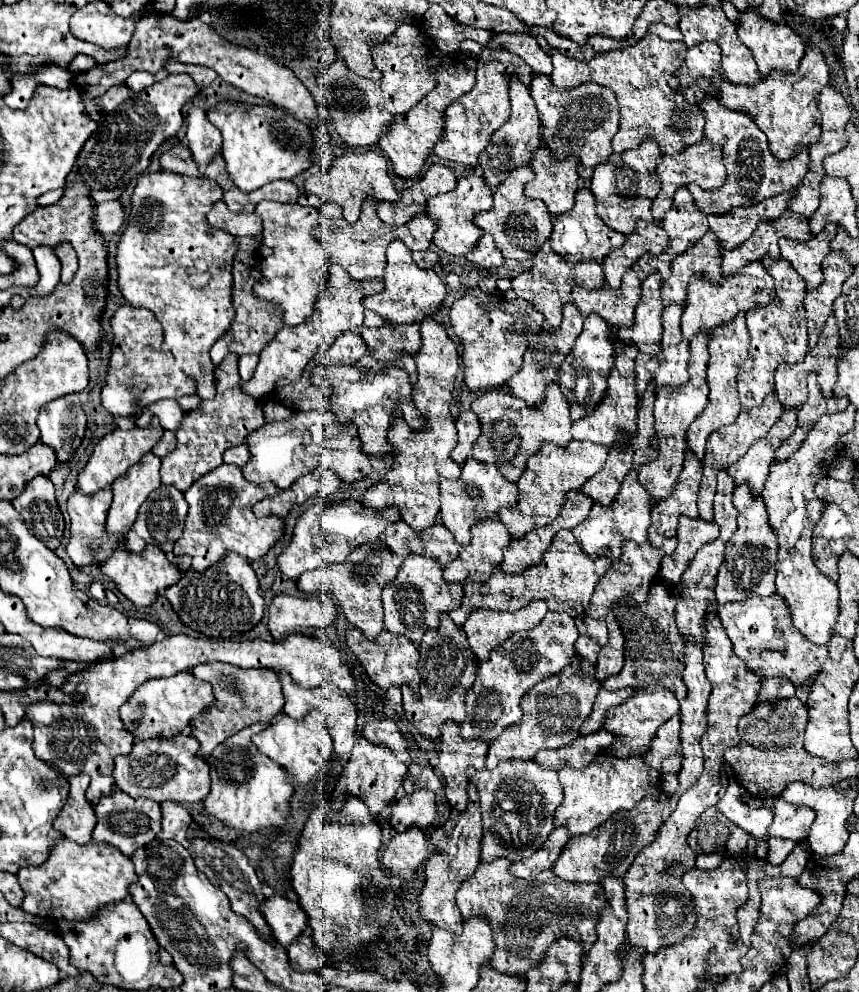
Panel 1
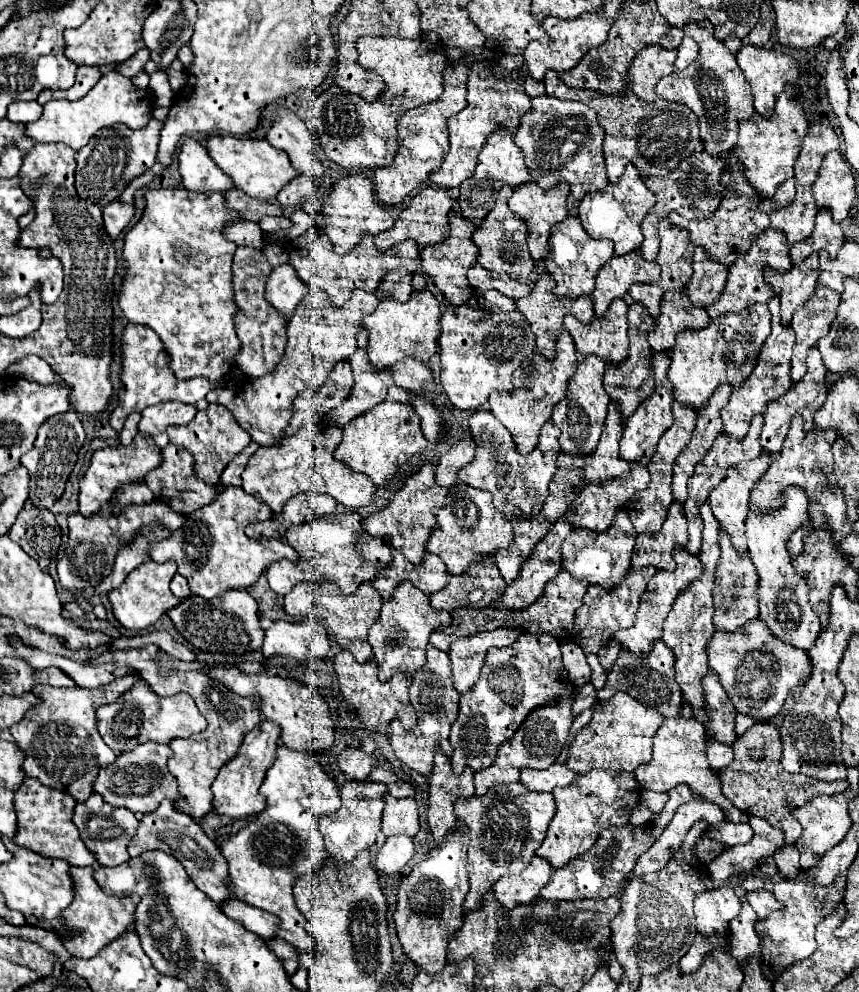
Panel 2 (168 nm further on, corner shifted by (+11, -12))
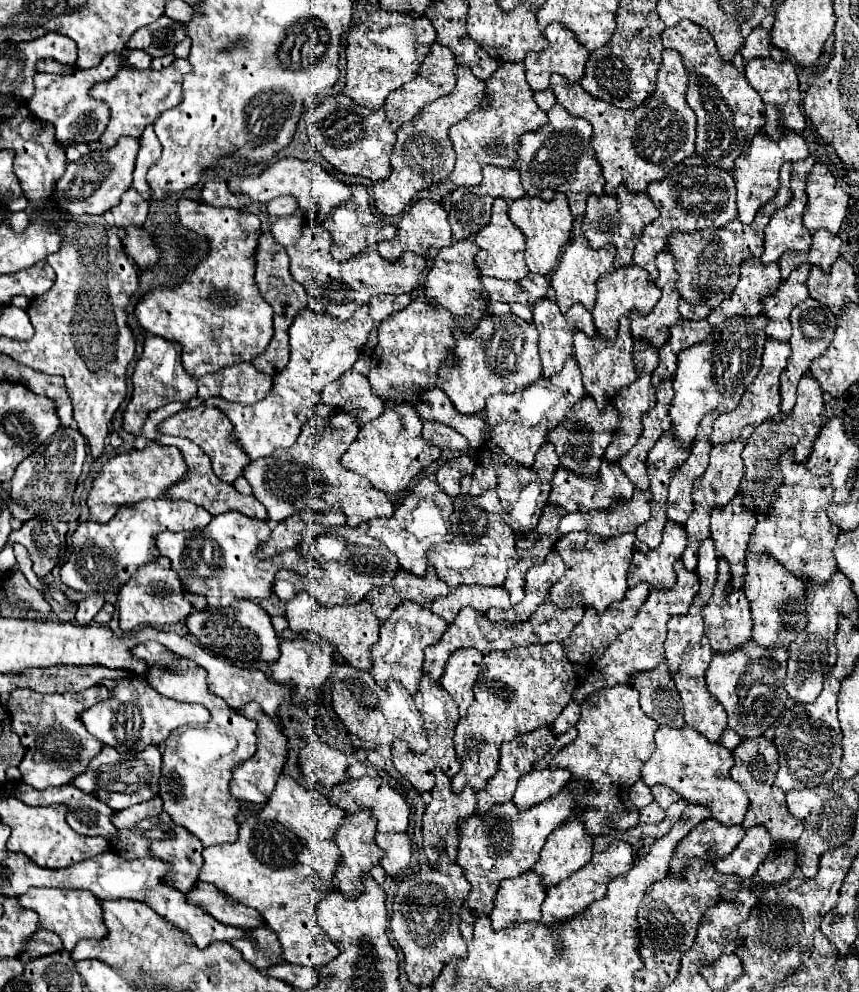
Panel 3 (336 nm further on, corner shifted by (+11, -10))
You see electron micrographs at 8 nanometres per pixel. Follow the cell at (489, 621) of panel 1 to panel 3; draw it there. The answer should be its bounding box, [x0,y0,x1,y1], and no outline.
[441,650,483,718]

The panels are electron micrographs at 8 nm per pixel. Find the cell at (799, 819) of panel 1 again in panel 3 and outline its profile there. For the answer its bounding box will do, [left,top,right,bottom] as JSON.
[715,826,771,880]

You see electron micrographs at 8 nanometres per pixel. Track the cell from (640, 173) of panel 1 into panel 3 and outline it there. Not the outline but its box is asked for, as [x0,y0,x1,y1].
[583,188,659,266]

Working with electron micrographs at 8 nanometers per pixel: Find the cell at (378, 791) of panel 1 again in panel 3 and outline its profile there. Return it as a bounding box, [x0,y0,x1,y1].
[335,810,383,896]

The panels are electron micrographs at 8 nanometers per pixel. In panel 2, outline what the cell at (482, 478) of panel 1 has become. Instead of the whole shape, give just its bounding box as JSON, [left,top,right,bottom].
[427,482,513,574]

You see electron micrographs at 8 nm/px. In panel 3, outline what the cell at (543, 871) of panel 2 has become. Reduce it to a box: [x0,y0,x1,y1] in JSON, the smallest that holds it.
[491,870,545,930]

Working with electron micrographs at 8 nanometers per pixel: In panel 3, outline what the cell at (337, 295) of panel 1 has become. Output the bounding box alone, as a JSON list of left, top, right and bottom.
[205,306,373,460]

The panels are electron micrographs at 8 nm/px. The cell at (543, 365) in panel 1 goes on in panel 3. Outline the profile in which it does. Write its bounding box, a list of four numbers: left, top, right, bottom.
[487,358,585,466]

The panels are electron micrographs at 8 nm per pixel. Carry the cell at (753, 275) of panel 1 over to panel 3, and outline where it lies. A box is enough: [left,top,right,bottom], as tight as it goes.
[669,316,765,448]

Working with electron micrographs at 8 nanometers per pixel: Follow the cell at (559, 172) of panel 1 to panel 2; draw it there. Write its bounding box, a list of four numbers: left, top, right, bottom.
[509,182,569,262]

